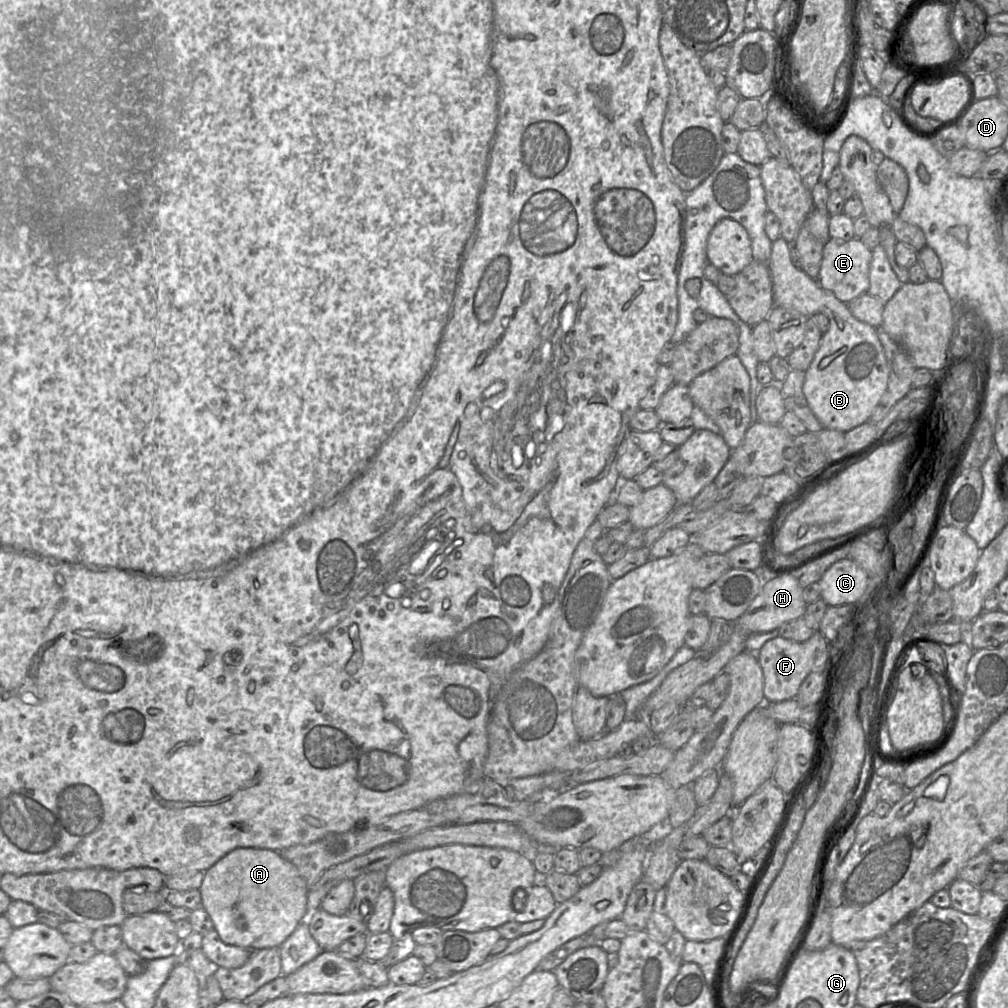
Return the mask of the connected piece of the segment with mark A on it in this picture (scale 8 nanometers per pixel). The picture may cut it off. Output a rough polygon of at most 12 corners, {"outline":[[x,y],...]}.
{"outline":[[238,848],[205,871],[221,940],[280,947],[308,885],[275,850]]}

